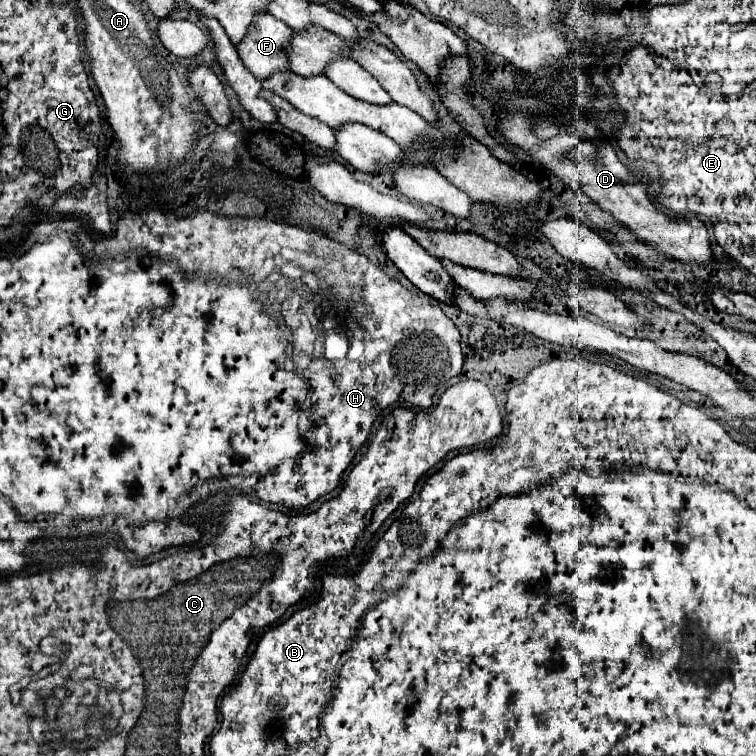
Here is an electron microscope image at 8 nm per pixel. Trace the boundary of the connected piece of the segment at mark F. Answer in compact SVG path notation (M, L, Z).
M259 14L253 20L245 40L237 46L243 64L261 80L267 80L275 72L291 72L289 68L289 40L291 28L271 14Z

